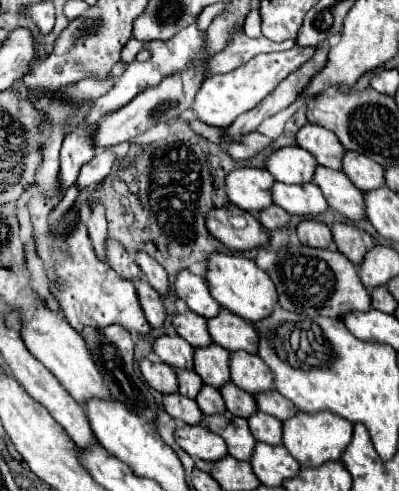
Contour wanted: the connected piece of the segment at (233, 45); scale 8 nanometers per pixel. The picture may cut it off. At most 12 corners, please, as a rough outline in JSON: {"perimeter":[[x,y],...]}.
{"perimeter":[[233,31],[225,51],[209,59],[209,75],[229,73],[259,53],[280,52],[292,39],[273,42]]}

